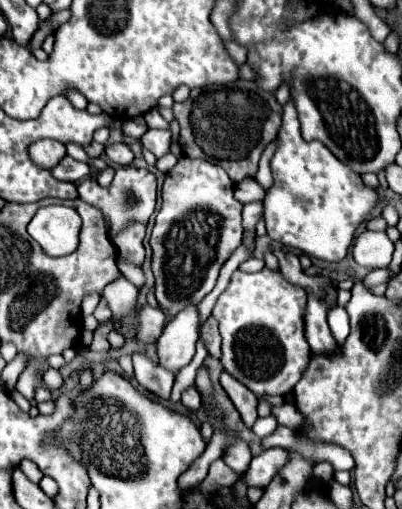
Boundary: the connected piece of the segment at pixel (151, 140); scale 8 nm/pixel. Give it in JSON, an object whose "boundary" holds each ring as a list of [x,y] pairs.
{"boundary":[[[147,129],[147,133],[141,137],[141,143],[145,149],[149,149],[159,159],[165,153],[169,153],[171,131],[169,129]]]}

